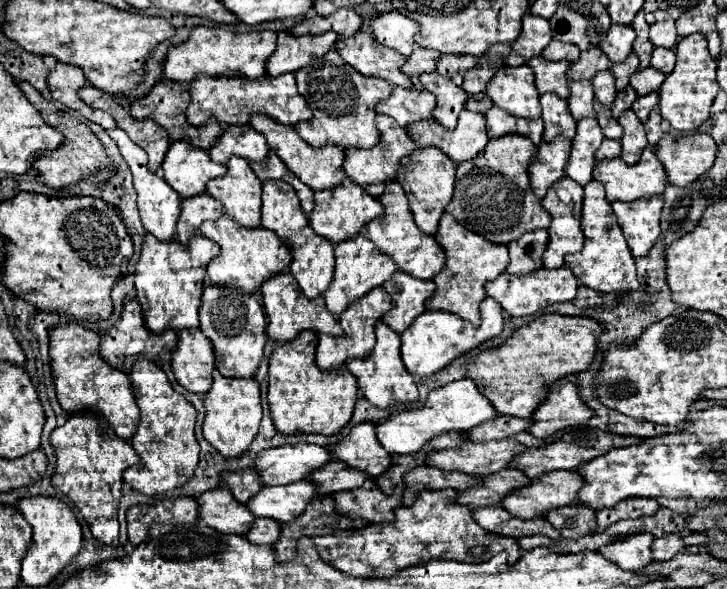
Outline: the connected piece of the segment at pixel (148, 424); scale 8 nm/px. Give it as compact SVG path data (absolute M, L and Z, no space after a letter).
M140 360L140 364L132 368L130 382L140 408L140 424L130 444L140 456L140 464L124 472L124 482L130 484L132 490L148 496L180 488L194 478L194 470L198 466L200 446L194 436L198 412L182 394L174 392L168 376L154 362L148 364L148 360Z

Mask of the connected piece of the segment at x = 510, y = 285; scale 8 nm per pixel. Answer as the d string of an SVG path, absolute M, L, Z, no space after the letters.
M540 268L536 274L532 272L532 276L512 276L508 272L502 272L496 280L486 284L488 296L492 296L510 316L530 316L554 302L572 300L576 296L576 290L578 290L578 280L576 276L572 276L572 270L568 268L558 268L558 270Z

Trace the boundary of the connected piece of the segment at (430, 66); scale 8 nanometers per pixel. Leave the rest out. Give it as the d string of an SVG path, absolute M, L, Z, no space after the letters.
M416 48L412 52L412 56L406 58L406 64L404 64L402 72L408 74L408 76L422 76L422 74L436 72L438 60L440 60L440 52L426 50L426 48Z

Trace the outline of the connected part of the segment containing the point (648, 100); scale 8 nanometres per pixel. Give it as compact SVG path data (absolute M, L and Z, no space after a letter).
M650 92L648 96L640 96L640 98L632 104L632 110L634 110L634 114L636 114L642 122L646 122L646 120L648 120L648 114L650 114L656 106L658 106L658 94L656 94L656 92Z

